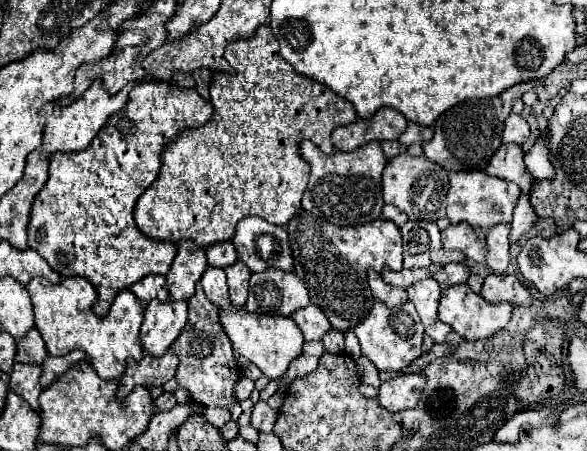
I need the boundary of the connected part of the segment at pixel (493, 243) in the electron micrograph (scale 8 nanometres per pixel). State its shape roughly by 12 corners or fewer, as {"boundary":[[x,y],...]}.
{"boundary":[[494,225],[486,235],[486,263],[504,273],[510,263],[510,225]]}

